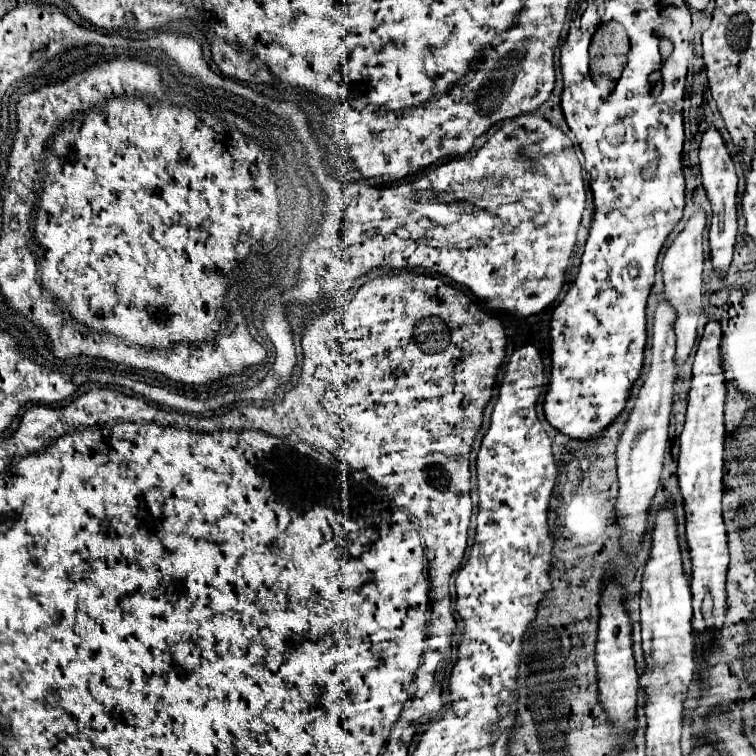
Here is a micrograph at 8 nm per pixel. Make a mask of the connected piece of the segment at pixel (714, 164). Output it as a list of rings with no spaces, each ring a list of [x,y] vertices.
[[[708,127],[708,131],[702,137],[700,143],[700,173],[702,173],[702,185],[706,191],[706,197],[712,205],[712,225],[710,225],[710,259],[712,267],[718,273],[718,277],[726,277],[728,267],[732,263],[734,243],[736,243],[736,169],[730,159],[730,153],[726,149],[726,143],[714,127]]]

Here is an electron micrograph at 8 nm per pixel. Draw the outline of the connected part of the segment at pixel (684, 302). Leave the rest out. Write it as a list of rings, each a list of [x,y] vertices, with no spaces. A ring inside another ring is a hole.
[[[696,211],[690,221],[686,223],[686,229],[674,239],[674,243],[668,247],[664,261],[662,261],[662,275],[664,275],[664,301],[672,305],[676,311],[674,321],[674,333],[676,333],[676,365],[682,365],[694,343],[696,343],[696,327],[698,317],[702,313],[702,265],[704,265],[704,251],[702,251],[702,231],[706,227],[706,215],[704,211]]]

